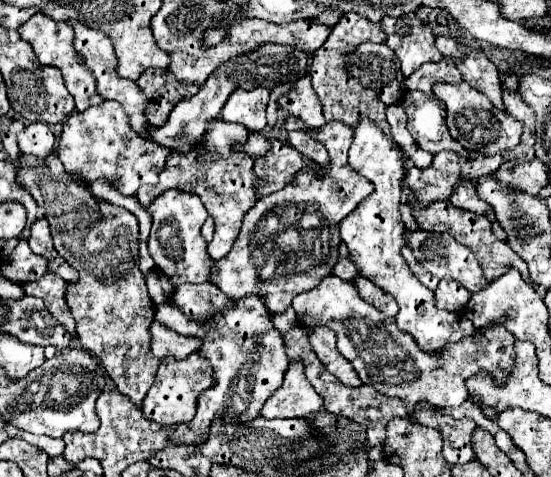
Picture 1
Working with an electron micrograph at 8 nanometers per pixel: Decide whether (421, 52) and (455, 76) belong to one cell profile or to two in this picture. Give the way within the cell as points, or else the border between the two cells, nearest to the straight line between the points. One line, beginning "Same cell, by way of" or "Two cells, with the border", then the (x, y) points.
Two cells, with the border (405, 79), (417, 71), (421, 65), (439, 62), (444, 56)

